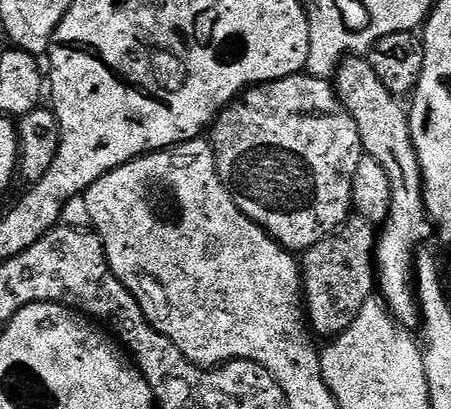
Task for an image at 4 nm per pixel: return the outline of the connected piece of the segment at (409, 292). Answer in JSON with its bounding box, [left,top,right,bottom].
[333,54,433,330]

